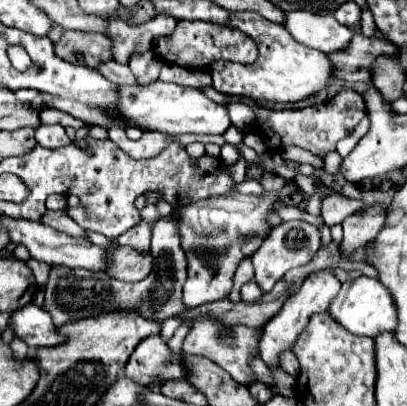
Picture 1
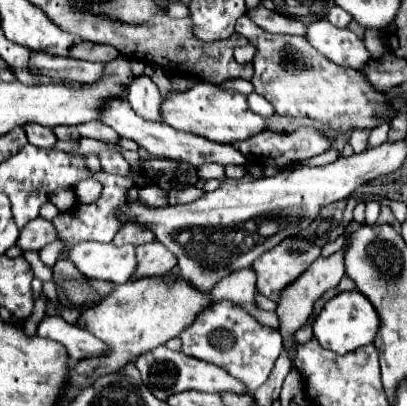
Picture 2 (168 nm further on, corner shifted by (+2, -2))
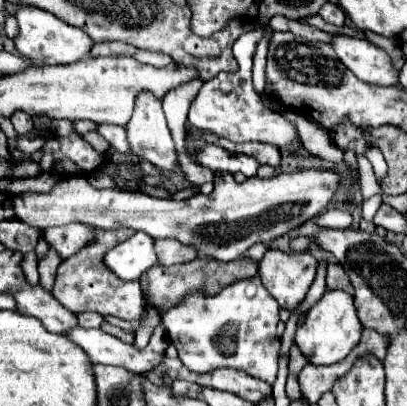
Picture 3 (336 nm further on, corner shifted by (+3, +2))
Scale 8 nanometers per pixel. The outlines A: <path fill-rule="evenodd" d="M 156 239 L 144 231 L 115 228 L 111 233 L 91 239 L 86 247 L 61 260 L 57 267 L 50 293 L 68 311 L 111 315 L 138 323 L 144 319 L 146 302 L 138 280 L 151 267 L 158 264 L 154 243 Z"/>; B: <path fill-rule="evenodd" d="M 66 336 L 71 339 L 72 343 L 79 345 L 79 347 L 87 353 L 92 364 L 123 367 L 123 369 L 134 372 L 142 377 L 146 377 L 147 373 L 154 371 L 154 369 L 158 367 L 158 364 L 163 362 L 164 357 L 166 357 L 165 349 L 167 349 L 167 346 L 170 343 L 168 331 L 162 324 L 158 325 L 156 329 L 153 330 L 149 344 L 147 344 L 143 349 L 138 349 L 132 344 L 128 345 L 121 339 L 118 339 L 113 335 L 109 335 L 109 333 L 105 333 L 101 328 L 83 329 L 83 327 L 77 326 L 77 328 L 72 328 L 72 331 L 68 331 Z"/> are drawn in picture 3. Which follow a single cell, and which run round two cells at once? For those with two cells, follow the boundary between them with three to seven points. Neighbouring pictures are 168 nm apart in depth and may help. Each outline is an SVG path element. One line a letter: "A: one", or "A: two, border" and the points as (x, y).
A: two, border (136, 232), (111, 247), (103, 255), (103, 263), (122, 280), (137, 281)
B: one

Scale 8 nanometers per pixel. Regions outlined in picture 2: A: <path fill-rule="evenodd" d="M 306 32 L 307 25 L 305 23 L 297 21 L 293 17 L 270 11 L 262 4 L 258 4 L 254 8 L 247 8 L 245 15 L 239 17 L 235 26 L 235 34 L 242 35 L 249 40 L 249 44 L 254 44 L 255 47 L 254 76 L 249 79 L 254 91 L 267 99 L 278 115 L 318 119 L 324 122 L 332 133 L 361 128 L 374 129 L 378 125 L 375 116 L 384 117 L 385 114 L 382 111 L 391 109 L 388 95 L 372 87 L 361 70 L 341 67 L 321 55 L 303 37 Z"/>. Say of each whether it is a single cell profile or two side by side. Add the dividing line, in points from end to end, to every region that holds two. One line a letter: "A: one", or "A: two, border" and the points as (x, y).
A: two, border (245, 14), (258, 26), (269, 32), (302, 36)

